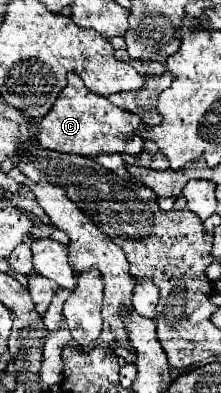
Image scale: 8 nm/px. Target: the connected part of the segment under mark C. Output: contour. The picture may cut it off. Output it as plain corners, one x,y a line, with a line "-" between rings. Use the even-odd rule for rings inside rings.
75,72
67,74
67,86
59,94
53,110
43,116
39,124
37,142
41,148
59,150
77,156
97,154
131,154
143,152
143,138
139,132
145,128
139,116
113,106
107,98
93,94

